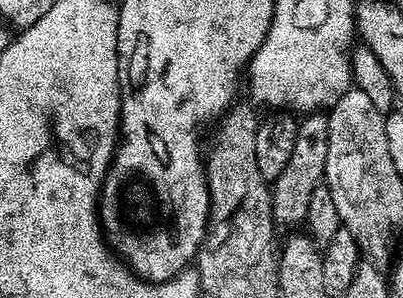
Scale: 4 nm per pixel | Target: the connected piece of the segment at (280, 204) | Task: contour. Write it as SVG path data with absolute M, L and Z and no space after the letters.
M314 112L304 115L298 121L297 131L295 132L295 145L291 151L291 156L287 160L287 165L283 168L283 172L279 172L279 176L271 183L271 193L273 196L273 220L278 227L293 226L289 228L297 228L302 225L307 216L307 207L311 200L311 195L315 193L315 188L322 185L325 169L327 168L327 132L329 131L329 116L325 112Z

